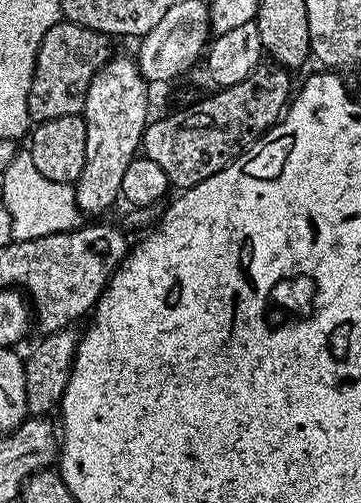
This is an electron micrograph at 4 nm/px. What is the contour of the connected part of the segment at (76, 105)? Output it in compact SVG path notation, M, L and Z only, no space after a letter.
M60 19L38 44L32 87L28 91L28 111L31 122L60 119L60 115L79 115L85 110L88 87L100 69L112 56L111 38L105 33L93 33L88 27Z

